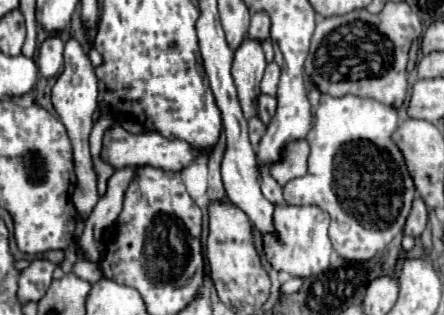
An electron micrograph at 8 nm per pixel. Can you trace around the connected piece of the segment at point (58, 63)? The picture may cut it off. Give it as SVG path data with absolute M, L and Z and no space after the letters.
M50 36L44 40L38 52L38 68L40 74L50 80L60 74L64 66L64 42L58 36Z

